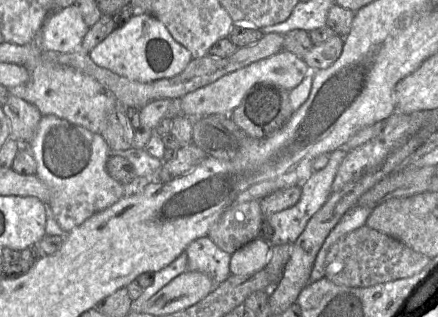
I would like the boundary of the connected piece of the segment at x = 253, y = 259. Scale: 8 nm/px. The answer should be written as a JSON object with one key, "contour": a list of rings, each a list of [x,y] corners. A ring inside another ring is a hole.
{"contour":[[[256,238],[231,255],[230,273],[241,276],[264,269],[271,252],[271,245],[262,238]]]}

